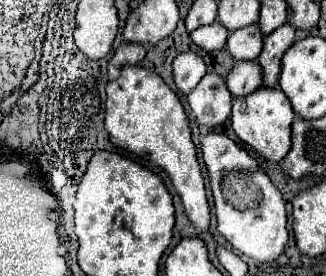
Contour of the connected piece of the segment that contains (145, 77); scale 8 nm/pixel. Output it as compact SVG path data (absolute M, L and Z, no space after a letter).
M141 66L123 68L121 76L107 84L105 130L117 148L123 148L131 154L149 154L149 160L163 168L171 178L175 192L181 196L189 222L197 228L197 232L209 232L211 214L201 166L197 162L195 146L191 140L189 118L177 94L161 80L161 76Z

